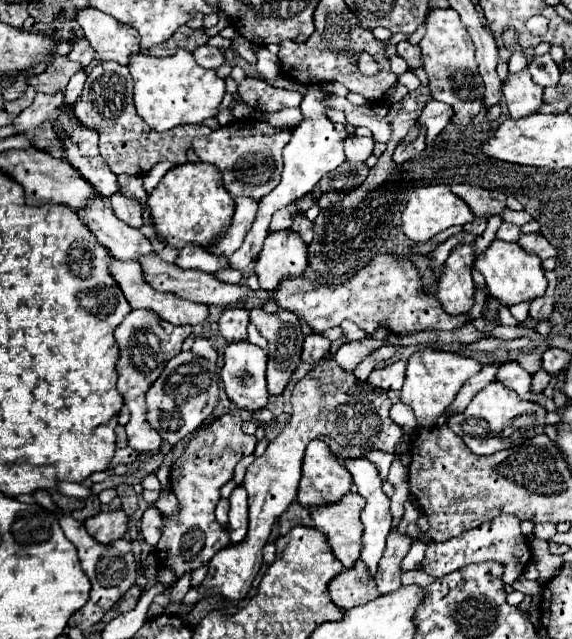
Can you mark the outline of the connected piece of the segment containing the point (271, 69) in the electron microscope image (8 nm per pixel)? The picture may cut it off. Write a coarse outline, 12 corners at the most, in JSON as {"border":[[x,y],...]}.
{"border":[[260,48],[256,70],[262,78],[274,80],[282,74],[276,54]]}

